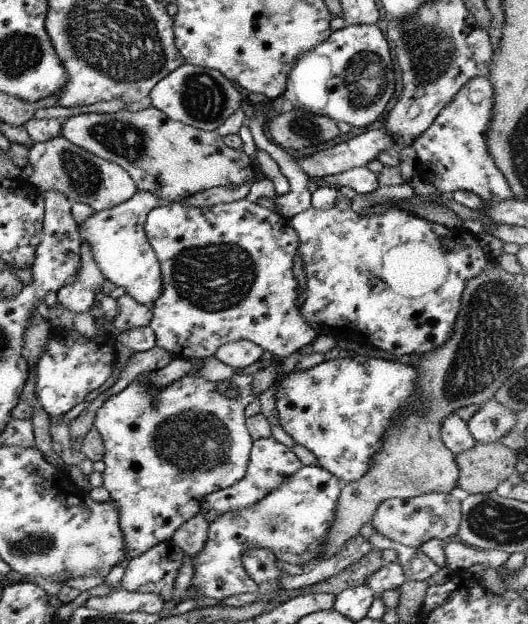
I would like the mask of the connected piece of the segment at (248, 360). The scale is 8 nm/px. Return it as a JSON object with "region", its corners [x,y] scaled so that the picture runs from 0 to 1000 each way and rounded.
{"region":[[[449,545],[413,556],[402,572],[443,593],[458,593],[492,579],[498,561],[468,545]]]}

